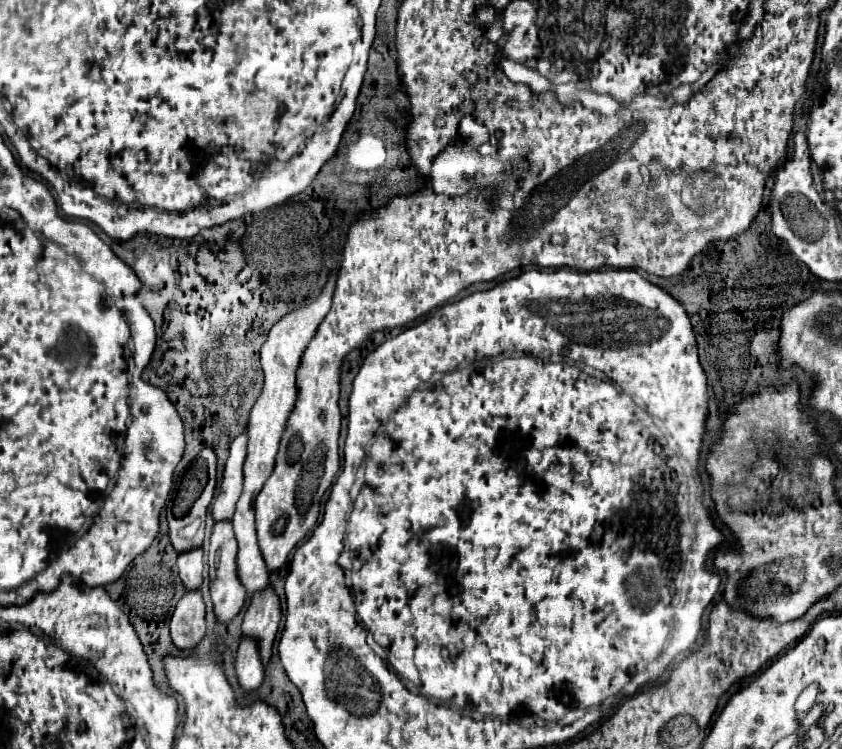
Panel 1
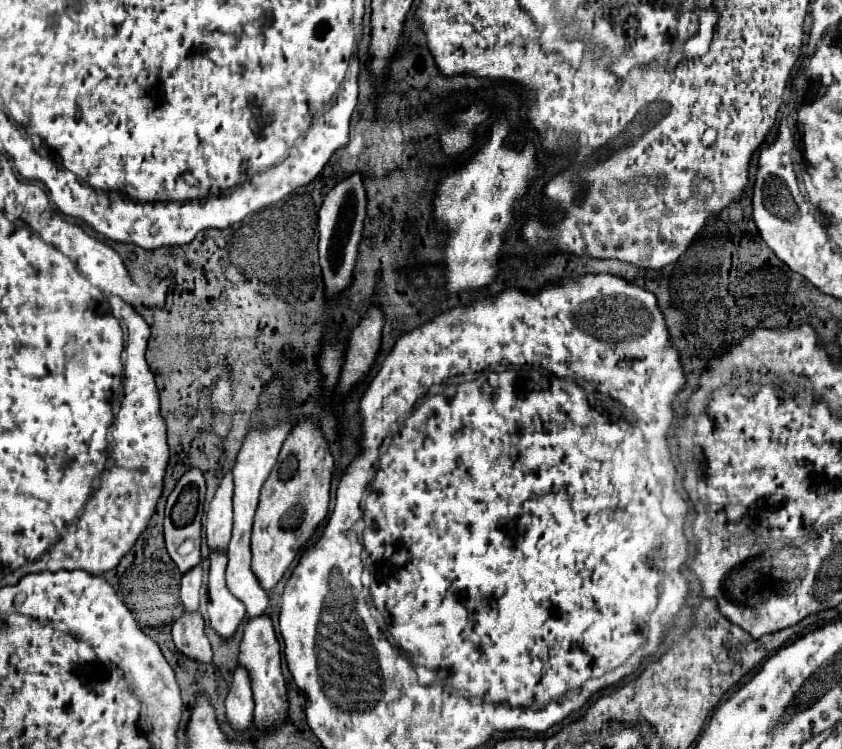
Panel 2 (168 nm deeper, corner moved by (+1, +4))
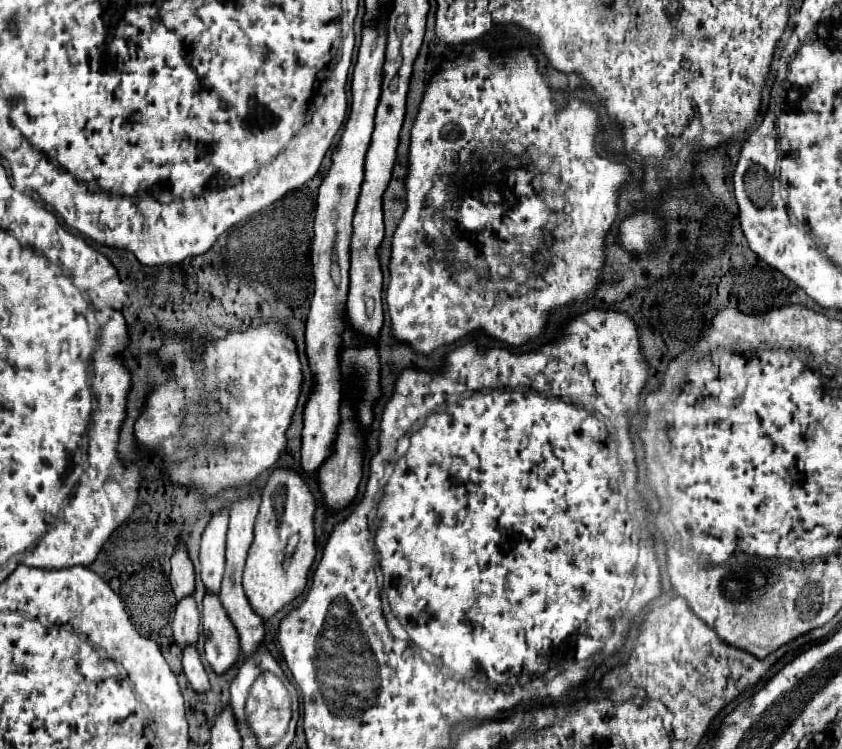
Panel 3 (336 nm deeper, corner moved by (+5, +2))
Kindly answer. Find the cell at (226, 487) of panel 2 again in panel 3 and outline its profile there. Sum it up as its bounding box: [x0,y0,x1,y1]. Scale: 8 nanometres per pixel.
[201,509,229,591]

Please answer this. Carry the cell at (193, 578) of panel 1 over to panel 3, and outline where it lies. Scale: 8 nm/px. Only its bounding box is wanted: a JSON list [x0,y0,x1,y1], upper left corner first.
[173,595,201,647]

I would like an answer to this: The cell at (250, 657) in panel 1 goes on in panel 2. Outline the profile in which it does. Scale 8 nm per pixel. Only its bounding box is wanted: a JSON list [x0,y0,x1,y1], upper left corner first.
[225,667,253,731]

